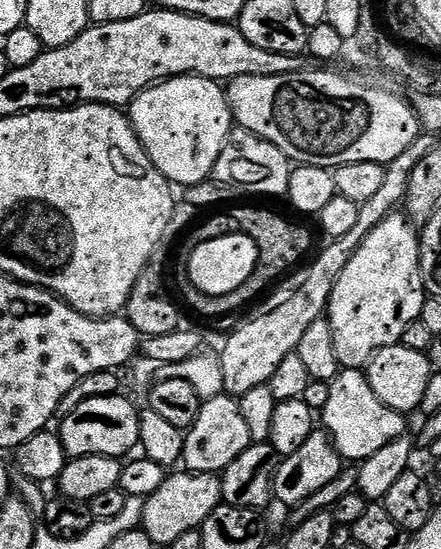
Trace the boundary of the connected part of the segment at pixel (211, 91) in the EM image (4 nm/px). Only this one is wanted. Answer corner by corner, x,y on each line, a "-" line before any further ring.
180,75
176,79
165,79
159,83
152,84
151,87
147,87
142,94
137,95
136,98
132,100
130,106
127,108
126,114
128,118
132,120
132,128
135,129
141,145
143,145
146,149
146,153
150,157
150,161
164,176
167,177
169,183
173,185
179,185
179,183
181,183
180,187
184,189
194,186
196,183
201,183
211,176
214,165
218,161
218,157
226,145
228,134
230,134
230,132
234,129
232,110
228,108
228,96
225,88
221,86
217,80
203,79
200,75

